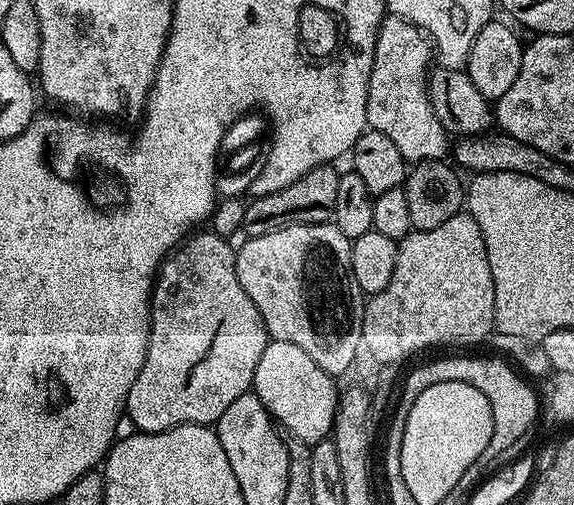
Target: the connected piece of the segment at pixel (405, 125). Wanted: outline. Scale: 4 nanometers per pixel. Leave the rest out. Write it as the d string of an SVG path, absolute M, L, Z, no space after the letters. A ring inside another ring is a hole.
M384 16L383 25L377 34L377 46L373 54L373 70L369 74L369 94L367 95L367 123L374 131L385 134L385 138L393 141L393 146L401 150L401 154L412 165L425 160L443 160L448 155L447 139L449 133L441 126L437 114L433 114L433 106L427 93L427 77L433 64L433 45L422 30L410 24L404 16Z

